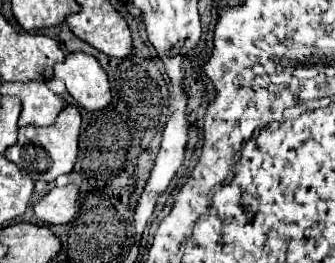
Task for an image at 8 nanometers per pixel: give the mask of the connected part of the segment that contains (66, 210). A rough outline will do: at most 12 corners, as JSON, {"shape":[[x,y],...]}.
{"shape":[[76,185],[52,187],[34,215],[64,225],[76,215]]}

